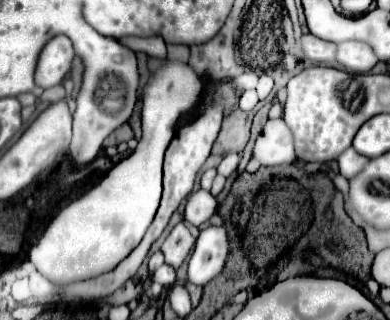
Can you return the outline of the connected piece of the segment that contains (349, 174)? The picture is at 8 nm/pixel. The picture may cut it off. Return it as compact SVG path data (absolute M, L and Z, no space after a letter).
M349 147L347 151L343 151L343 153L339 155L337 163L339 163L339 173L341 173L345 179L353 179L355 175L359 175L359 173L363 171L363 167L369 163L369 159L363 157L363 155L359 155L355 149Z

